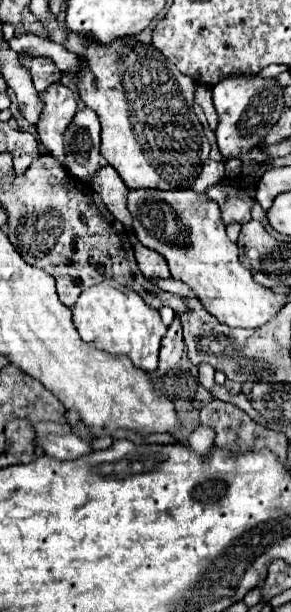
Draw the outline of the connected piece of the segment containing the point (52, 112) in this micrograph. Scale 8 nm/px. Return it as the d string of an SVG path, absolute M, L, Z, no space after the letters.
M53 84L45 92L41 92L45 100L43 120L39 120L37 132L47 148L49 156L53 156L61 166L65 166L65 130L77 112L77 96L63 84Z

